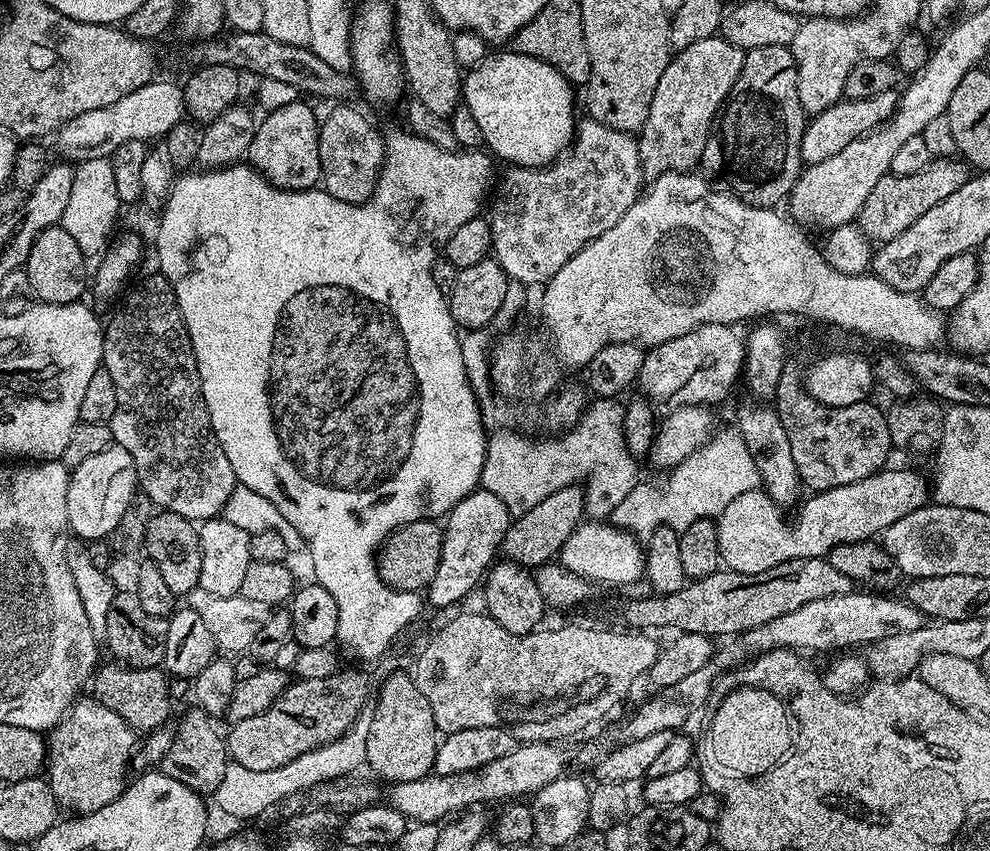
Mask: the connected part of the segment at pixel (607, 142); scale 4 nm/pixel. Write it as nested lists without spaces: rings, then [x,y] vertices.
[[[584,118],[574,130],[572,147],[556,157],[543,168],[507,169],[504,177],[499,177],[498,187],[494,192],[492,204],[492,250],[491,255],[502,266],[509,281],[520,284],[547,284],[578,250],[582,250],[594,238],[606,234],[610,226],[634,206],[634,202],[642,195],[646,184],[644,175],[644,159],[640,157],[640,145],[637,137],[630,132],[619,132],[602,122]]]

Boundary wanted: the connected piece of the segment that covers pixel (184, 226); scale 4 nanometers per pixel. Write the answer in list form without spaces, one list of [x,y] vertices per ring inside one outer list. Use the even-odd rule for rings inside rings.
[[[411,130],[403,131],[387,133],[384,142],[384,165],[380,171],[380,177],[376,183],[374,194],[365,204],[342,202],[338,198],[334,198],[329,192],[323,190],[287,192],[281,188],[275,188],[255,168],[241,162],[231,164],[228,168],[192,170],[187,174],[181,175],[172,185],[172,193],[168,195],[168,200],[159,213],[159,216],[161,215],[160,225],[156,228],[156,260],[160,263],[158,272],[164,275],[169,280],[170,286],[173,287],[173,292],[176,295],[178,306],[180,307],[180,313],[184,319],[184,325],[188,327],[188,337],[192,343],[192,349],[196,352],[196,365],[198,366],[198,374],[200,375],[200,385],[202,386],[202,394],[206,402],[206,410],[210,414],[210,422],[212,423],[214,434],[218,438],[218,442],[222,446],[226,458],[230,458],[230,466],[234,466],[234,474],[237,481],[243,487],[254,490],[254,494],[262,494],[262,498],[267,498],[269,502],[274,502],[274,506],[278,506],[282,518],[286,518],[286,522],[290,522],[290,526],[294,526],[296,536],[308,543],[308,556],[312,559],[312,572],[316,575],[313,576],[315,583],[320,584],[326,590],[330,590],[330,594],[334,594],[334,602],[338,602],[338,630],[336,631],[336,640],[339,643],[344,643],[345,650],[353,652],[360,660],[378,659],[387,650],[388,644],[392,643],[396,635],[403,630],[404,626],[412,623],[420,614],[420,604],[416,601],[419,599],[396,598],[400,600],[392,600],[394,589],[380,577],[378,567],[378,553],[381,544],[387,540],[389,534],[395,528],[401,528],[410,522],[418,522],[419,520],[435,520],[437,518],[447,517],[448,511],[454,506],[458,506],[458,502],[462,502],[462,498],[466,498],[471,492],[476,491],[480,484],[480,475],[482,474],[489,439],[484,429],[483,418],[480,413],[480,403],[468,381],[466,366],[463,365],[463,354],[460,349],[461,337],[458,334],[456,336],[458,325],[454,322],[454,318],[448,309],[447,295],[442,290],[438,290],[437,284],[434,283],[431,270],[434,269],[434,262],[438,257],[438,249],[447,242],[450,234],[454,234],[454,230],[466,226],[466,222],[475,220],[481,215],[480,207],[483,206],[484,199],[486,199],[486,204],[494,188],[494,176],[492,180],[492,164],[494,165],[494,160],[484,150],[457,150],[454,152],[438,150],[438,146],[434,146],[434,142],[428,142],[426,138],[416,135]]]

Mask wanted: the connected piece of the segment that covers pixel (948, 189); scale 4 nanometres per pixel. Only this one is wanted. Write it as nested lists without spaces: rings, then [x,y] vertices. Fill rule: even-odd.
[[[934,158],[926,166],[926,170],[918,170],[918,174],[883,176],[878,186],[870,190],[866,202],[862,202],[858,217],[860,228],[872,242],[896,239],[914,222],[918,222],[918,218],[922,218],[922,214],[926,214],[930,206],[946,202],[946,198],[950,198],[950,194],[954,194],[954,190],[958,190],[958,186],[962,186],[969,178],[969,165],[960,158]]]

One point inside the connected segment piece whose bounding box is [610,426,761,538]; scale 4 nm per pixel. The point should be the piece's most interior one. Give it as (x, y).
(701, 487)

